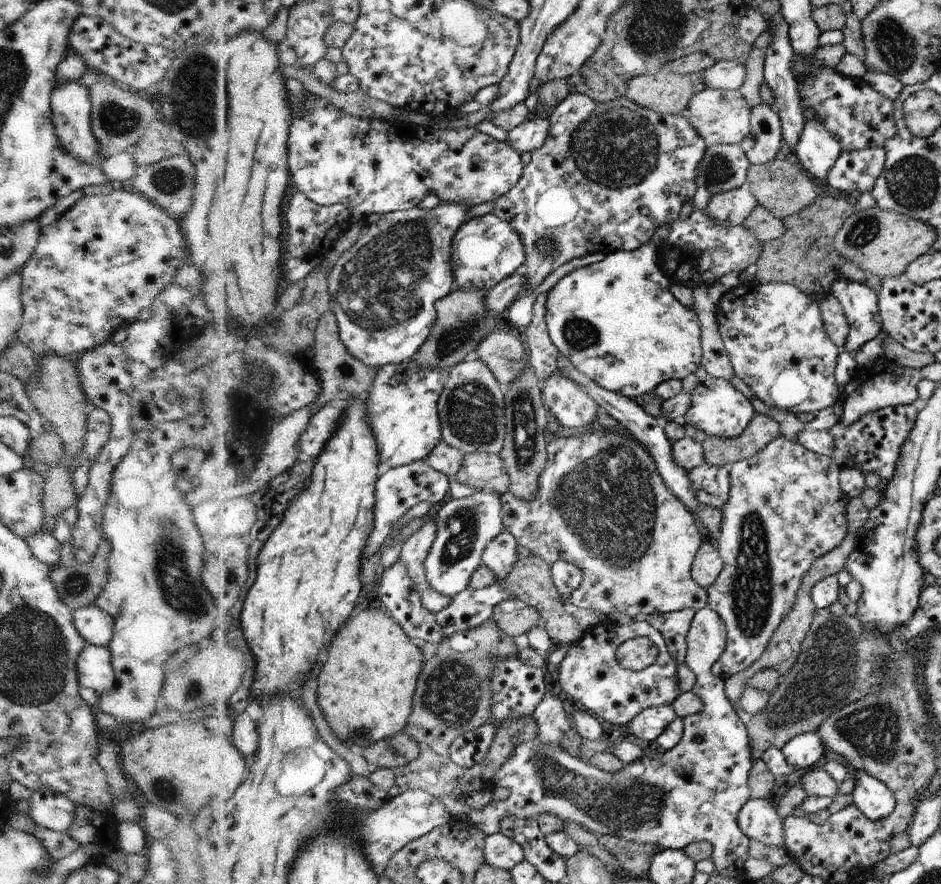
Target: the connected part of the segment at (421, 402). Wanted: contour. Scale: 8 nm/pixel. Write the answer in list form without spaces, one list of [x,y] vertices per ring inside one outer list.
[[[415,358],[378,370],[378,380],[367,400],[367,407],[370,426],[376,434],[382,454],[380,474],[383,475],[393,468],[427,460],[443,441],[439,402],[446,390],[450,371],[447,368],[420,368]]]

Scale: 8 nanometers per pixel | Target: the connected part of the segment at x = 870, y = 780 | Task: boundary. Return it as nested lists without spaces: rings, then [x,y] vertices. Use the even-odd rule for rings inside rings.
[[[851,770],[856,776],[856,786],[852,790],[852,802],[862,811],[866,819],[885,819],[894,812],[895,795],[882,781],[864,770]]]

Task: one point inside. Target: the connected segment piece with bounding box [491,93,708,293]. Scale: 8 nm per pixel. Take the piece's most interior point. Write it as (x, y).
(610, 175)

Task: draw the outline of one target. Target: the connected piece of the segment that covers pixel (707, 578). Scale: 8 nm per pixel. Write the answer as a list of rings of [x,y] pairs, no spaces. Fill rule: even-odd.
[[[706,539],[700,545],[695,562],[691,568],[691,577],[705,589],[723,572],[723,560],[715,541]]]

